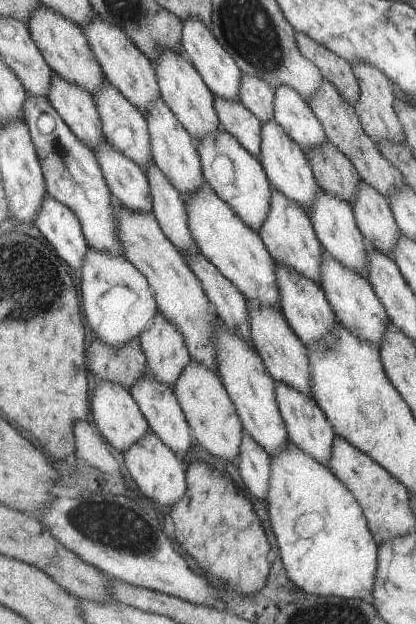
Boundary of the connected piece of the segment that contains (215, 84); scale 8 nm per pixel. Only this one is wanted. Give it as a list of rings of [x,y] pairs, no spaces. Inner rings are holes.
[[[191,17],[183,21],[183,40],[181,41],[182,51],[200,72],[205,84],[210,88],[215,97],[226,101],[241,101],[241,87],[243,73],[232,55],[225,50],[218,42],[212,32],[212,27],[208,27],[200,18]]]

